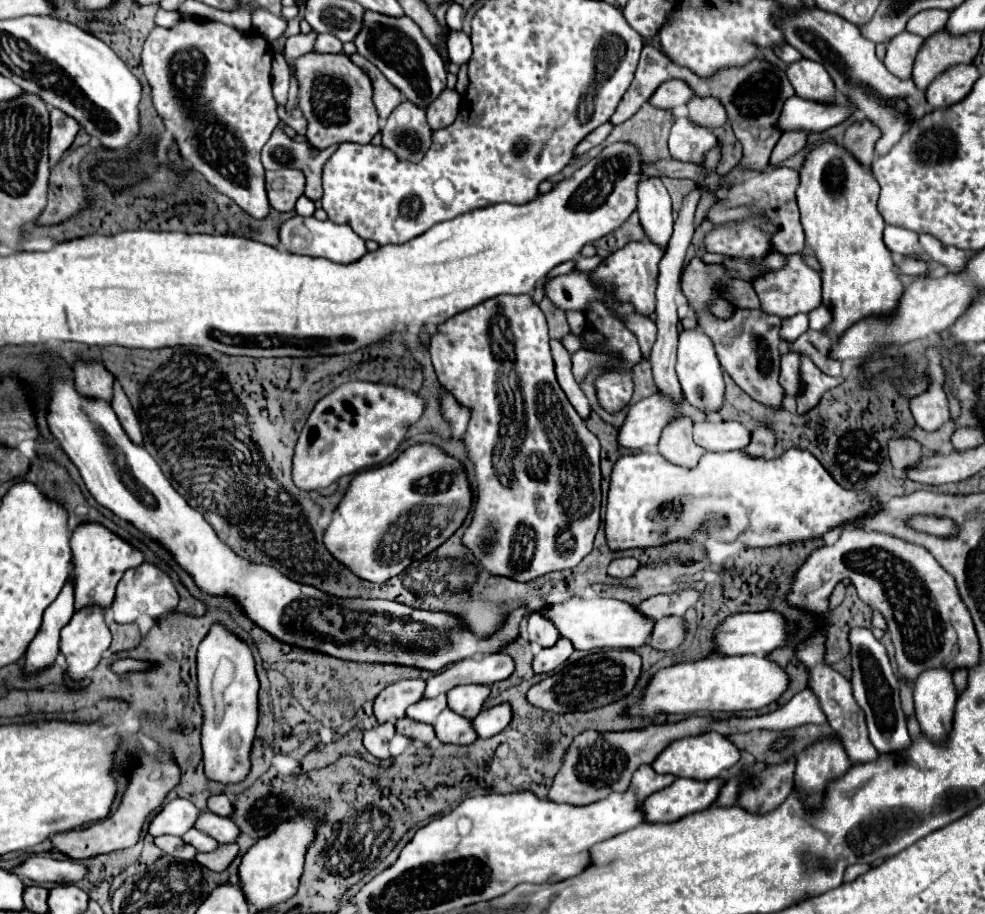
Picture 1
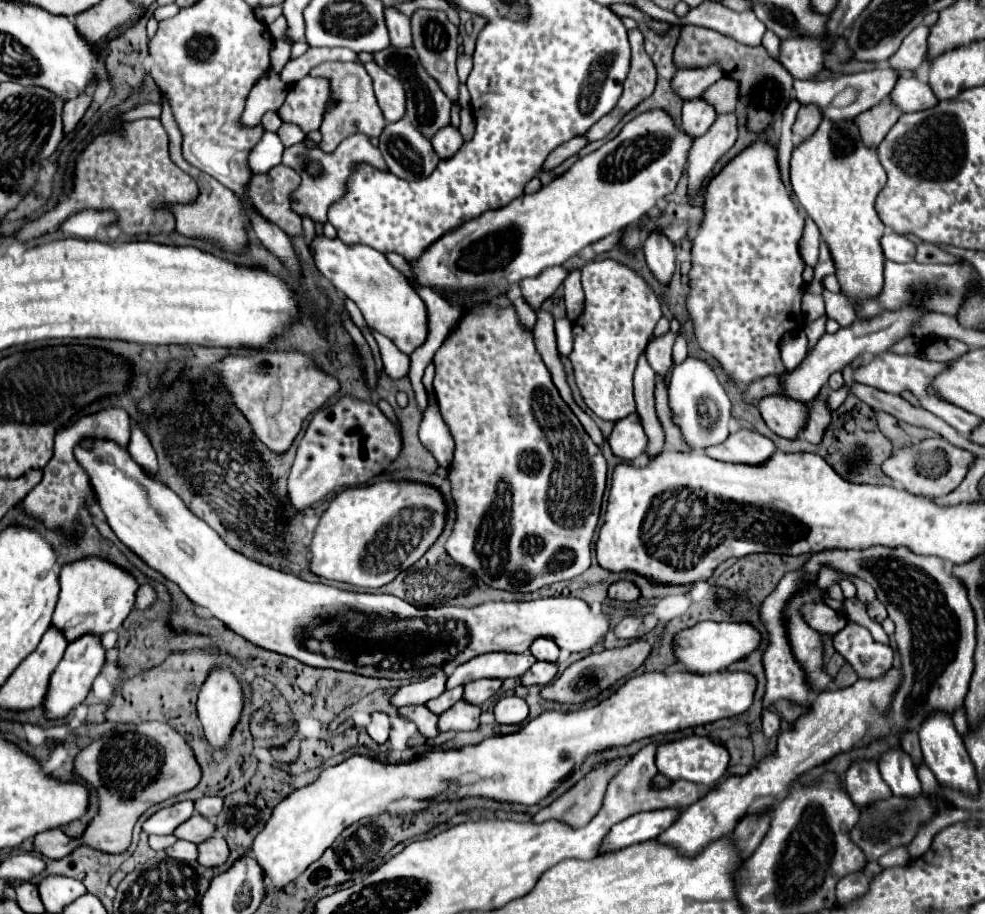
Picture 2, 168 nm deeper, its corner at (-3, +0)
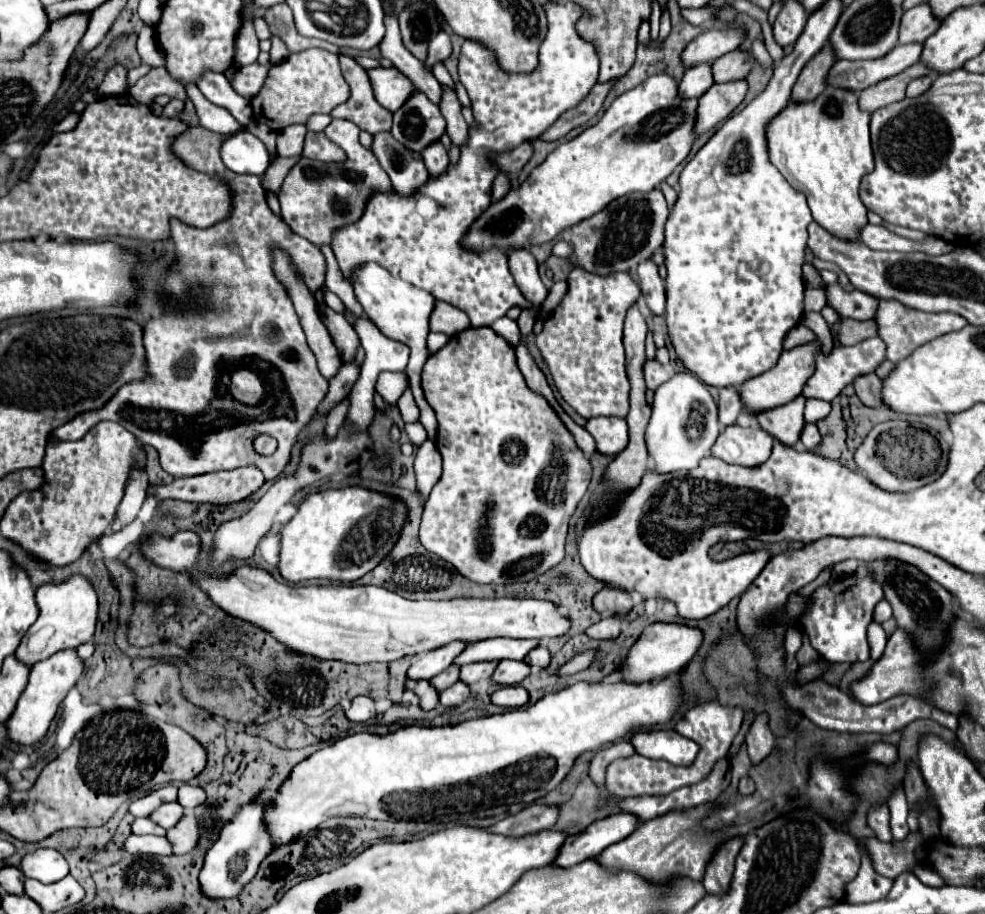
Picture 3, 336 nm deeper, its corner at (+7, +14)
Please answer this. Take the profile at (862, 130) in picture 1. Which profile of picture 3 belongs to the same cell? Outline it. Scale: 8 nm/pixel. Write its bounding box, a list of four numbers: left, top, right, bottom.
[859,64,931,114]

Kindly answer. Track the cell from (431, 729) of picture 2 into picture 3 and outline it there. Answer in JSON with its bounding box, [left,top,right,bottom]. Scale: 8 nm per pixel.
[405,680,439,712]

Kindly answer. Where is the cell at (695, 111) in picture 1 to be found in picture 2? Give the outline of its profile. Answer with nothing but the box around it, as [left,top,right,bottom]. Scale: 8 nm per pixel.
[703,80,739,112]

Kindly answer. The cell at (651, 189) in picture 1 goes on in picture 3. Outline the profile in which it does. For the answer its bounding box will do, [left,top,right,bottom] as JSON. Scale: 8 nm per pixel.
[637,258,665,314]

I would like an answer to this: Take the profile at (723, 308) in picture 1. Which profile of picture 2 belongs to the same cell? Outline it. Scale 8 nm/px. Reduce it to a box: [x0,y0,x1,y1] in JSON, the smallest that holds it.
[647,332,675,376]

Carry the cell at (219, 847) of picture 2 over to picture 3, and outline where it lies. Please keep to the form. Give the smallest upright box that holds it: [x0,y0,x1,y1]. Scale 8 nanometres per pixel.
[167,810,199,854]

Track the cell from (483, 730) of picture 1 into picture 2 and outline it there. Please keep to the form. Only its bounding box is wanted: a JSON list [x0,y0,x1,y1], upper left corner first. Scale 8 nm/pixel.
[495,696,529,724]

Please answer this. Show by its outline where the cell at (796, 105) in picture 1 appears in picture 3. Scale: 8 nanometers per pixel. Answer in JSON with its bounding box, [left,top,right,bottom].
[829,44,923,92]

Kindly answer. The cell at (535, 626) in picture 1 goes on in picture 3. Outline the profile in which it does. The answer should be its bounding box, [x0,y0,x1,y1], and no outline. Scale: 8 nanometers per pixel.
[525,644,551,668]

